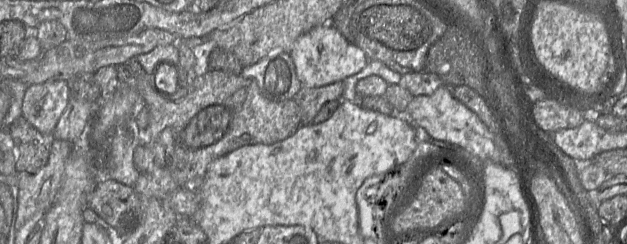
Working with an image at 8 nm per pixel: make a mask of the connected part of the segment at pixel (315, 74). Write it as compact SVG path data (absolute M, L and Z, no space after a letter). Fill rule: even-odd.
M331 23L318 26L301 35L294 43L290 57L303 86L323 87L357 74L368 63L363 50L350 43Z

